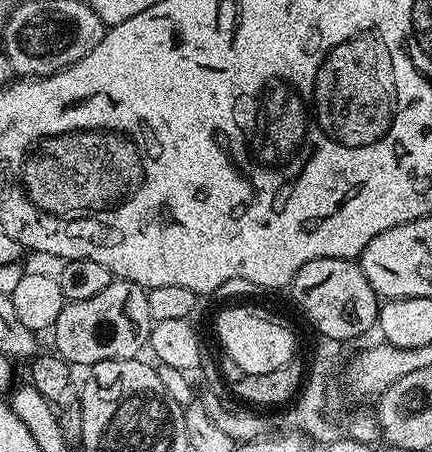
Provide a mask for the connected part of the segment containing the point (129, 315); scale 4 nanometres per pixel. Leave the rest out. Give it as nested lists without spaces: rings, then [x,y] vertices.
[[[115,278],[114,282],[108,285],[108,289],[96,293],[96,297],[88,297],[88,301],[66,301],[60,309],[60,315],[52,328],[54,334],[53,350],[66,359],[75,368],[89,369],[94,363],[105,359],[136,359],[139,358],[144,348],[150,342],[150,328],[152,320],[148,313],[147,288],[136,285],[127,279]]]

